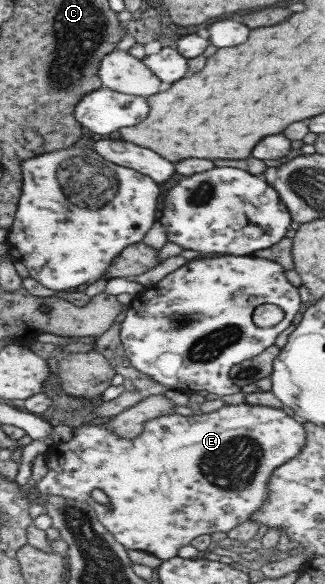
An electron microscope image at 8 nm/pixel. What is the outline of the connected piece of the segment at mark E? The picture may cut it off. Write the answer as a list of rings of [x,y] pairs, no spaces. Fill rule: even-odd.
[[[242,391],[233,393],[233,395],[222,395],[219,398],[225,401],[225,405],[221,409],[194,416],[191,414],[193,407],[187,408],[186,406],[175,404],[175,414],[149,420],[144,424],[143,435],[139,435],[135,439],[125,439],[125,437],[117,436],[117,433],[113,432],[113,429],[108,427],[107,424],[89,426],[86,423],[81,424],[81,428],[77,427],[74,429],[74,435],[67,443],[53,442],[48,449],[46,455],[48,457],[49,473],[37,484],[38,490],[43,495],[60,496],[76,500],[78,503],[90,504],[100,517],[101,523],[110,532],[113,532],[119,543],[129,549],[138,549],[139,551],[151,553],[163,562],[176,558],[179,555],[179,549],[189,545],[197,535],[230,532],[251,519],[254,514],[265,507],[265,501],[269,499],[269,493],[271,493],[268,487],[271,486],[273,474],[285,464],[291,462],[297,454],[301,453],[301,450],[305,447],[305,435],[303,435],[303,427],[297,421],[293,421],[293,417],[287,415],[282,408],[248,404]],[[95,489],[100,489],[107,495],[112,509],[97,503],[91,497]]]

